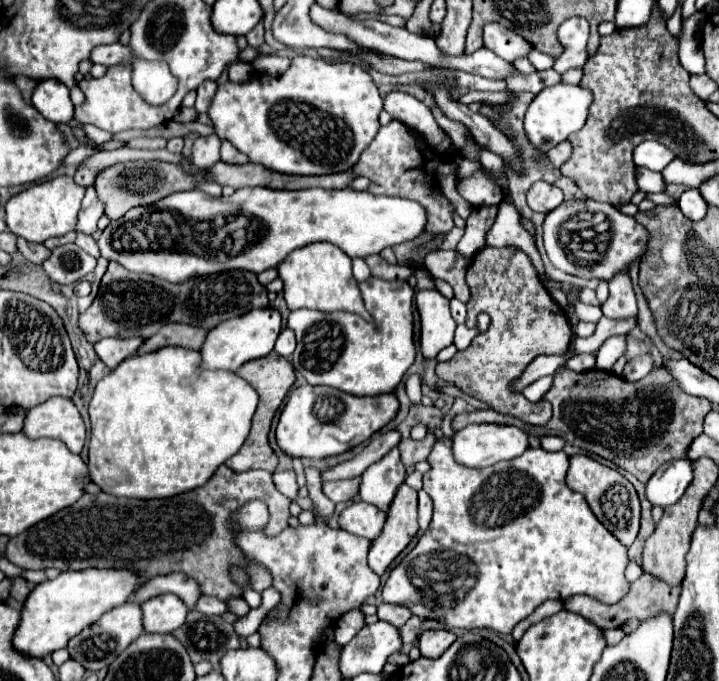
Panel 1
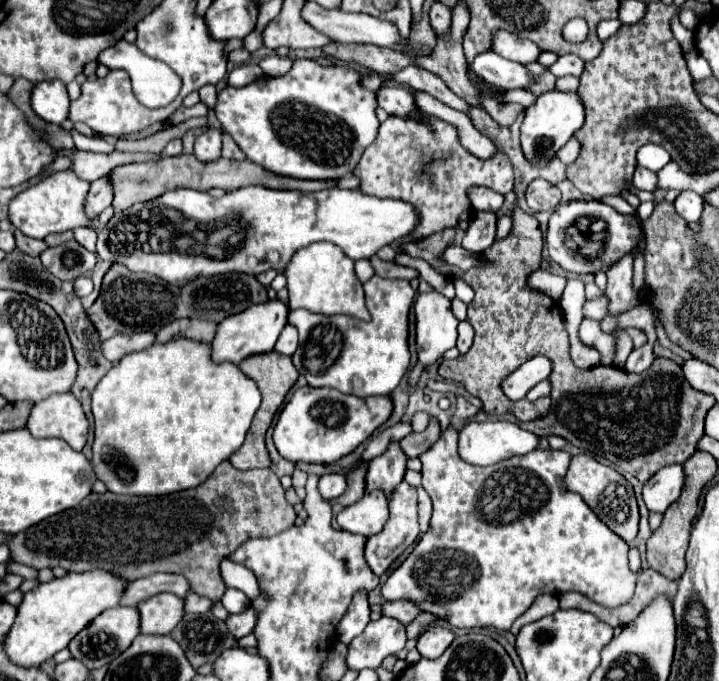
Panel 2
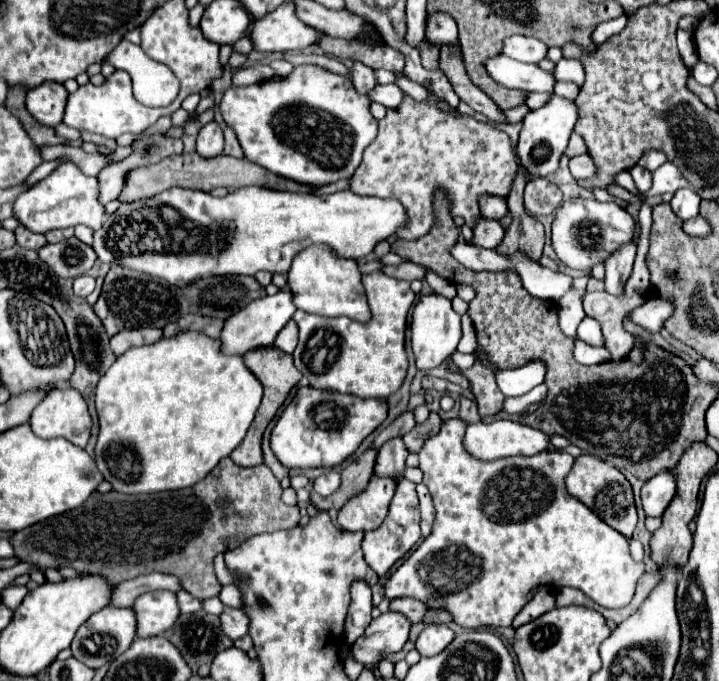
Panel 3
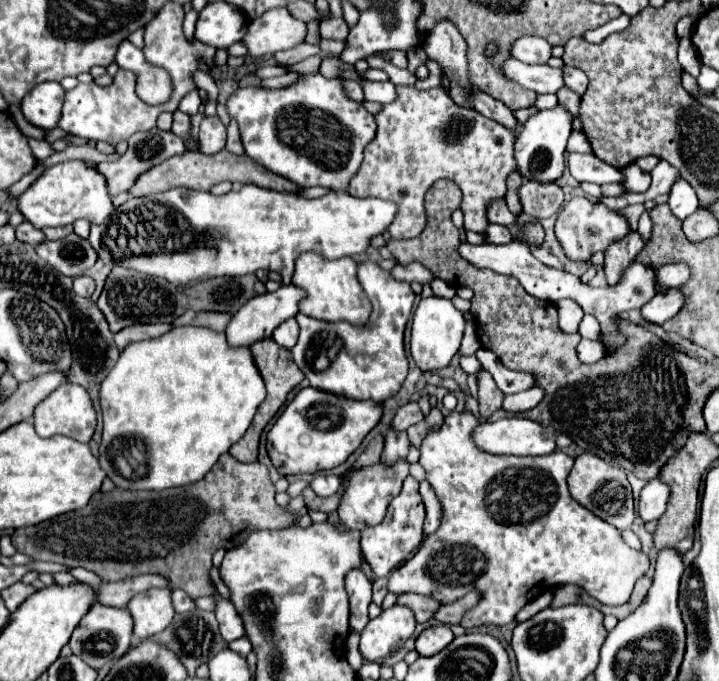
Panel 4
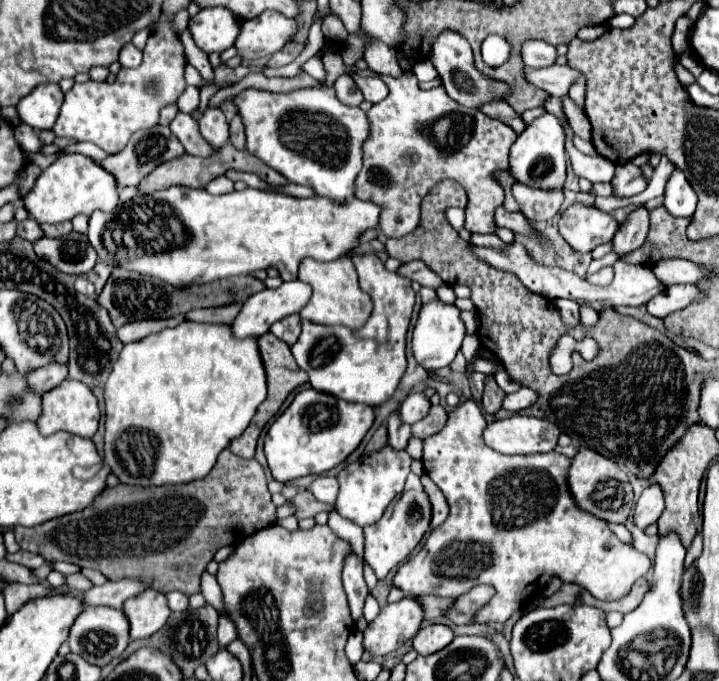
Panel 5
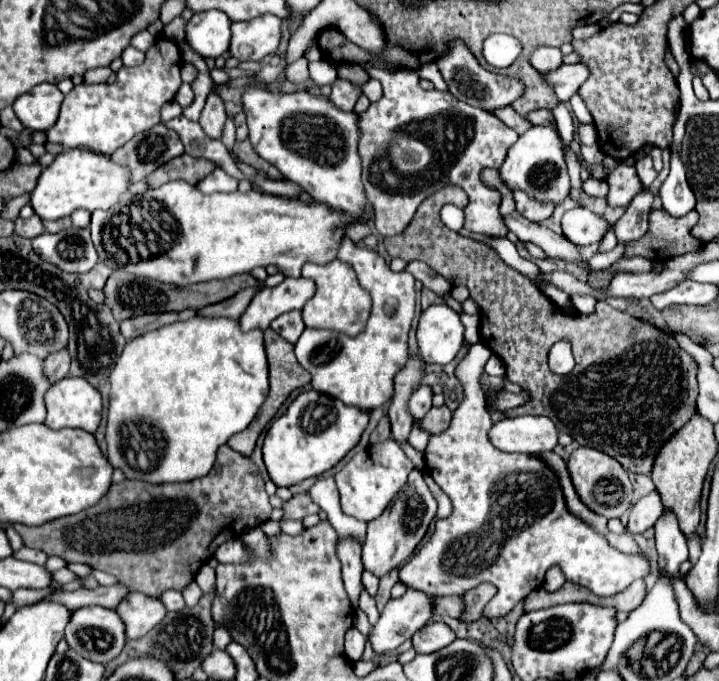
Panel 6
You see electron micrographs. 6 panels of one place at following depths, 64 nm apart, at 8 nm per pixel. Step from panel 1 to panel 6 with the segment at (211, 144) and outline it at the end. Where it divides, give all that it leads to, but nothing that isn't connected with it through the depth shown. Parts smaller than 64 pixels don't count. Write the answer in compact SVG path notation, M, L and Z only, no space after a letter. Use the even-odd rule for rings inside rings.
M210 92L208 98L206 98L206 104L204 104L204 110L200 114L200 126L202 130L210 136L210 138L220 138L222 134L222 126L226 122L226 108L224 108L224 100L216 94L216 92Z

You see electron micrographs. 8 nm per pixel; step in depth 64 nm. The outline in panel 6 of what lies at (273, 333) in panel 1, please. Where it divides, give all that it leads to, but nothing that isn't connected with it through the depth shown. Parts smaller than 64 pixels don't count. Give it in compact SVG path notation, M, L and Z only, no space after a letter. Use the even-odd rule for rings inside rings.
M284 278L282 284L268 288L264 286L246 308L244 316L240 318L242 332L252 328L266 330L270 322L290 310L302 310L304 304L316 292L316 282L308 278Z

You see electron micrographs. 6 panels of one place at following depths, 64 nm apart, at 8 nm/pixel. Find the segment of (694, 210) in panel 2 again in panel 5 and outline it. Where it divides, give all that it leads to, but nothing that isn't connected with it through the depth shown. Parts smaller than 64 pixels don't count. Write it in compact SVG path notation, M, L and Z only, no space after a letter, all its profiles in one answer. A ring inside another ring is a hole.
M674 168L670 180L666 182L664 208L672 216L692 216L696 210L696 192L688 184L688 180L686 180L684 172L680 172L680 168Z

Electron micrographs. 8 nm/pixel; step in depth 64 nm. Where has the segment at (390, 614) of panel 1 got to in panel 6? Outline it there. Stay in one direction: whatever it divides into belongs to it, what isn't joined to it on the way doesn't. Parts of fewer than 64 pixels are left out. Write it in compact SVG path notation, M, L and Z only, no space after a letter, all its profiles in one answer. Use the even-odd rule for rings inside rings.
M448 596L448 598L436 598L436 610L438 616L450 616L450 618L462 618L464 614L464 600L460 596Z

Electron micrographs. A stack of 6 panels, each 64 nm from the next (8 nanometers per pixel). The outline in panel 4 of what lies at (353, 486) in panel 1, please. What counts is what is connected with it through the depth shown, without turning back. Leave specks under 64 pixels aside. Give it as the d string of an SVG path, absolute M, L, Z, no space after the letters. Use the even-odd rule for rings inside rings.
M316 476L314 480L312 480L312 490L318 494L318 496L322 496L322 498L328 498L328 496L332 496L332 494L336 494L338 492L338 488L340 488L340 478L338 476Z

